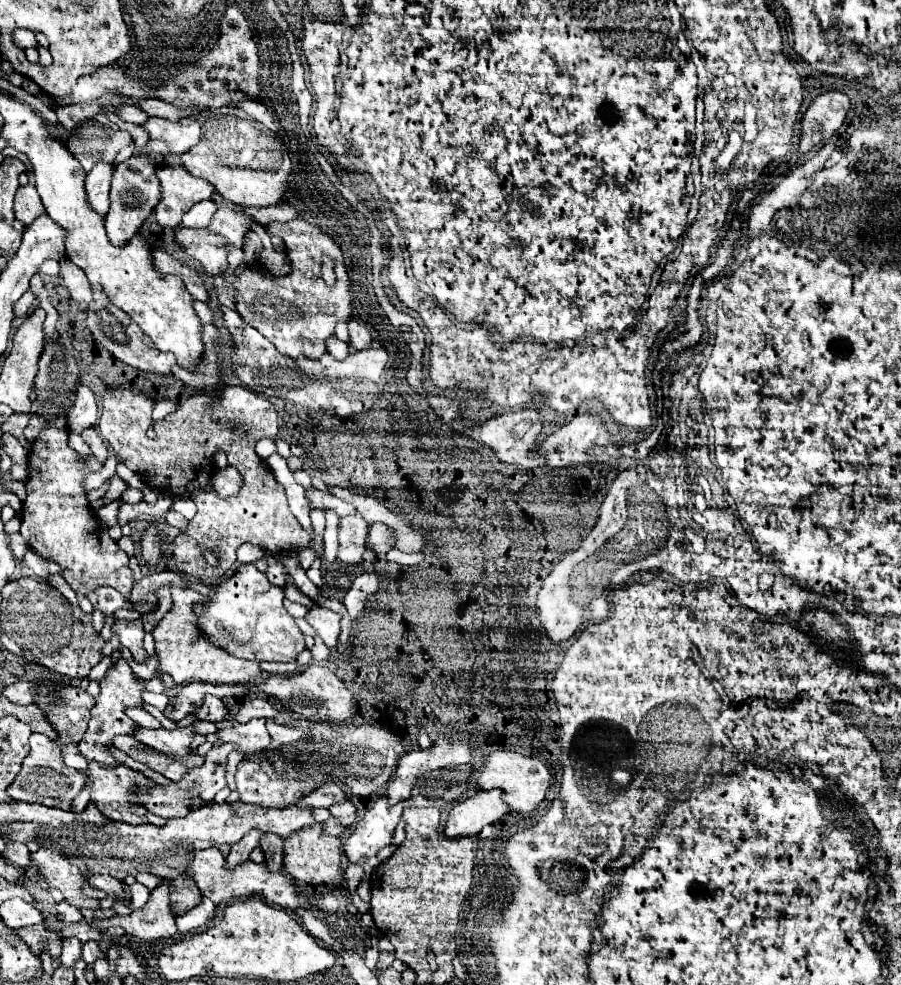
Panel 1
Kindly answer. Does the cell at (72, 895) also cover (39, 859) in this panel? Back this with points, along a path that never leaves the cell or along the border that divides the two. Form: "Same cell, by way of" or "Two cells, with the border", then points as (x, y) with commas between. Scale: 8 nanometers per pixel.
Same cell, by way of (63, 871)

